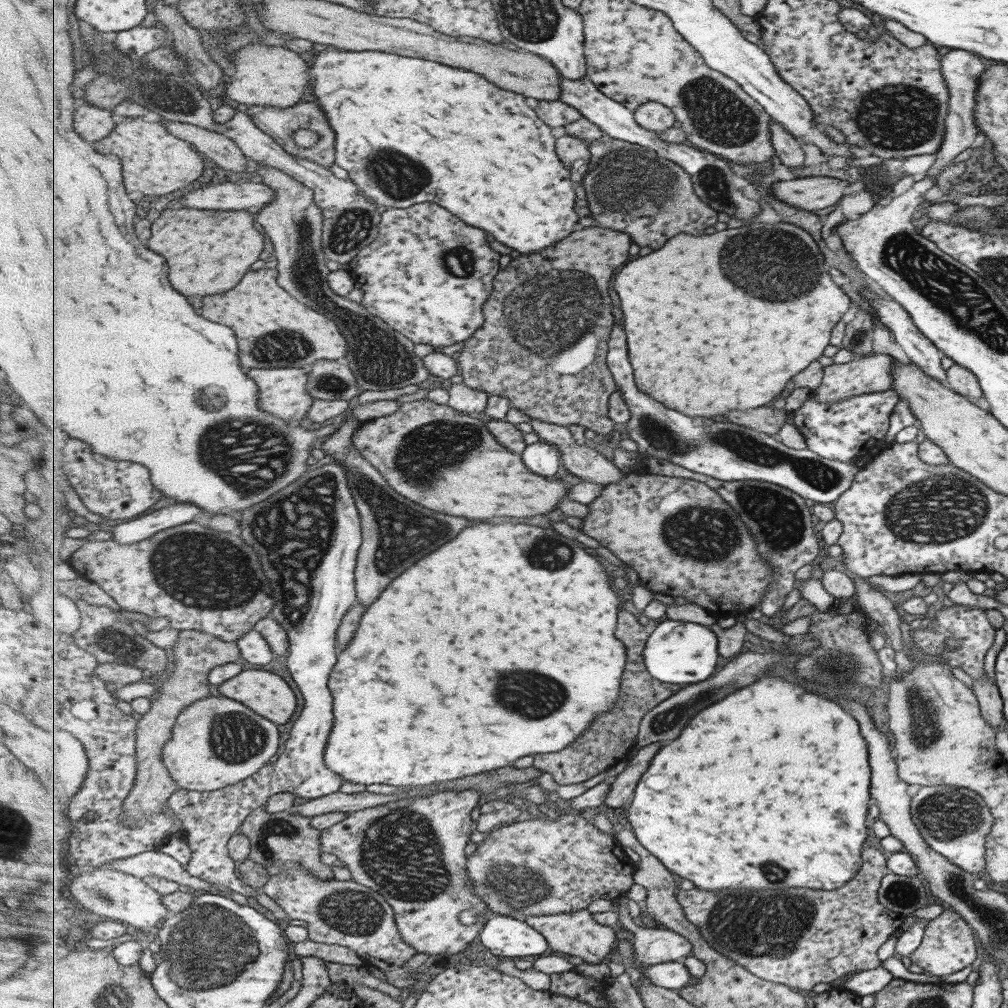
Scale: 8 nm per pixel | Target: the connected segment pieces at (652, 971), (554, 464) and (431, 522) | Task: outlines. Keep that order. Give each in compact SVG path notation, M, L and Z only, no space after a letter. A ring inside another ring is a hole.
M684 960L651 965L646 970L646 976L655 986L678 990L683 986L689 986L694 977Z
M538 440L522 452L527 468L545 478L551 479L563 466L562 453L557 445Z
M349 416L321 444L321 449L327 456L331 455L333 462L343 464L348 470L350 486L362 516L364 530L364 541L358 554L358 566L355 572L357 602L371 606L381 596L381 592L387 590L393 578L401 576L403 570L407 570L411 564L431 554L435 548L441 548L449 540L455 540L469 526L469 520L427 510L425 506L419 506L407 500L405 496L397 494L380 470L363 458L358 448L353 445L352 436L362 423L356 416ZM385 546L393 546L393 548L385 548Z

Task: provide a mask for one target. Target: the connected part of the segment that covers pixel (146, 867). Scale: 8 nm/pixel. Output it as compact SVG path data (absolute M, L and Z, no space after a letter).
M158 850L143 852L123 860L112 860L105 867L121 870L123 873L140 877L143 880L151 876L165 878L171 882L177 882L182 887L204 890L205 893L215 886L213 883L191 875L186 865Z

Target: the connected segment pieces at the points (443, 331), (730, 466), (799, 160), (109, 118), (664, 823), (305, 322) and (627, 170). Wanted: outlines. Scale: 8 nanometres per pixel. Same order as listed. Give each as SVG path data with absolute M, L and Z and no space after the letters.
M419 204L383 211L379 236L356 256L351 263L351 273L355 276L356 288L364 292L361 302L371 314L383 319L414 344L442 349L466 342L484 326L483 307L501 270L499 258L501 254L489 246L485 230L465 224L443 206Z
M615 326L613 334L611 334L610 349L608 350L607 363L614 379L618 383L618 390L623 394L623 398L627 401L632 412L632 417L626 423L629 438L636 442L641 454L647 453L657 458L679 464L683 468L706 474L713 478L724 481L748 481L762 480L772 482L779 486L787 487L789 490L795 491L803 498L809 498L813 502L825 505L831 504L833 500L837 500L839 496L850 488L851 481L854 480L855 474L859 472L856 464L838 462L837 460L828 460L821 458L815 451L809 448L805 450L795 450L783 444L778 437L735 424L734 422L715 422L711 418L689 418L681 412L669 410L665 408L662 402L655 402L651 396L643 394L638 384L635 384L635 374L633 374L633 366L629 362L629 352L627 352L627 334L623 326Z
M772 120L771 132L774 132L772 139L776 146L776 163L787 168L801 168L805 164L805 152L795 137L776 120Z
M88 102L80 104L74 117L74 127L79 135L93 144L101 138L107 138L117 124L111 109L99 108Z
M780 677L760 678L753 686L737 690L715 706L703 710L675 742L665 746L653 760L651 768L641 777L634 799L629 808L628 821L633 826L635 837L654 854L667 869L691 881L697 889L725 890L725 888L751 888L751 890L773 890L777 888L811 888L811 890L833 891L855 878L861 869L859 852L865 842L865 812L869 804L869 766L867 746L857 730L857 722L845 714L837 704L805 692L801 686Z
M265 268L265 270L247 274L247 278L243 278L243 282L235 290L227 294L207 296L205 306L203 306L203 316L211 318L213 322L223 322L239 334L239 346L243 350L243 366L247 368L267 366L267 369L279 369L279 366L287 366L287 368L309 369L315 362L323 359L345 361L350 349L349 341L343 335L343 331L339 330L339 324L334 319L327 318L327 315L319 311L315 312L307 308L305 304L301 304L299 300L295 300L282 286L279 286L278 276L279 271L276 268L271 270Z
M653 149L641 150L614 150L604 156L582 182L588 208L594 215L597 226L621 230L631 235L633 241L641 248L651 246L653 250L659 250L669 242L673 236L687 232L687 234L703 234L707 228L715 226L719 222L719 211L711 208L703 202L695 192L693 178L682 166L676 162L661 156Z

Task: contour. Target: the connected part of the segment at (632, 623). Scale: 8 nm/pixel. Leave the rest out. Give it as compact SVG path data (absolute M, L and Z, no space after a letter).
M622 608L618 622L619 638L628 650L628 663L626 672L624 672L624 680L622 680L622 694L620 694L618 704L603 716L596 718L594 724L566 749L533 756L533 764L542 772L551 772L561 785L587 782L587 780L603 774L605 770L609 770L621 760L628 759L636 746L636 738L639 736L644 716L658 704L677 694L683 687L660 681L649 672L644 656L647 641L651 636L651 633L647 632L649 629L647 625L641 624L635 615Z

